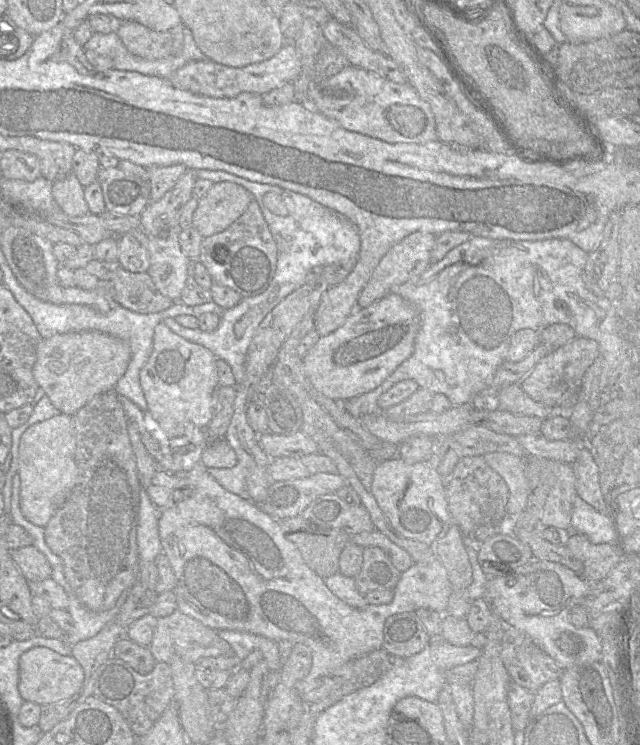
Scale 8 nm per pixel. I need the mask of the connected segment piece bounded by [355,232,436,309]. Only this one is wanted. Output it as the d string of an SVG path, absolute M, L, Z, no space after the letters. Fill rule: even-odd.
M415 232L395 244L381 259L370 279L360 293L356 308L368 307L385 297L391 288L403 284L420 275L430 263L431 251L435 245L436 236L425 232Z

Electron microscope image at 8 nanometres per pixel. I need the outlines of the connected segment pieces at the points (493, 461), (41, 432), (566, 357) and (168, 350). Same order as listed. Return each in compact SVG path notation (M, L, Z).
M506 452L485 454L485 462L505 481L509 497L506 516L498 524L498 533L515 534L516 519L526 508L529 482L525 474L526 460Z
M60 413L30 426L21 436L18 451L20 510L30 523L45 527L66 501L77 480L76 438L72 416Z
M575 337L543 357L531 372L519 382L519 385L533 401L542 403L549 408L557 407L573 395L578 395L583 375L594 362L597 354L598 344L594 340Z
M160 322L154 330L152 353L140 371L140 384L151 416L169 438L185 435L189 425L205 430L215 410L220 387L216 360L207 348L189 342Z

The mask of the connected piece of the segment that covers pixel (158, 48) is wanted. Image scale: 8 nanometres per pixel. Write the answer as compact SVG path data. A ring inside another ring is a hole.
M123 21L115 33L135 56L160 60L171 55L173 38L169 31L156 32L136 21Z

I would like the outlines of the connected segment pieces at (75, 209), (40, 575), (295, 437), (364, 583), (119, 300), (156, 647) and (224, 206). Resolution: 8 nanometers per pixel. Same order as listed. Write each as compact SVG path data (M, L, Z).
M71 172L52 182L52 195L61 210L69 216L84 216L89 213L84 187Z
M34 545L11 550L10 556L28 583L51 578L52 568L48 559Z
M302 431L290 435L279 435L266 432L258 436L258 443L271 458L293 457L319 452L318 445Z
M370 546L363 550L363 563L354 580L358 591L366 595L373 590L394 589L400 576L388 555L380 547Z
M93 259L86 266L74 270L74 280L77 287L85 290L102 289L116 304L140 314L157 313L175 303L162 295L148 272L130 272L117 260L106 262Z
M178 610L169 616L158 618L149 649L156 662L167 664L170 664L174 656L179 656L184 661L195 664L201 658L234 656L235 654L232 647L218 635L216 630Z
M233 182L214 183L199 199L192 225L203 238L227 229L253 201L252 194Z

